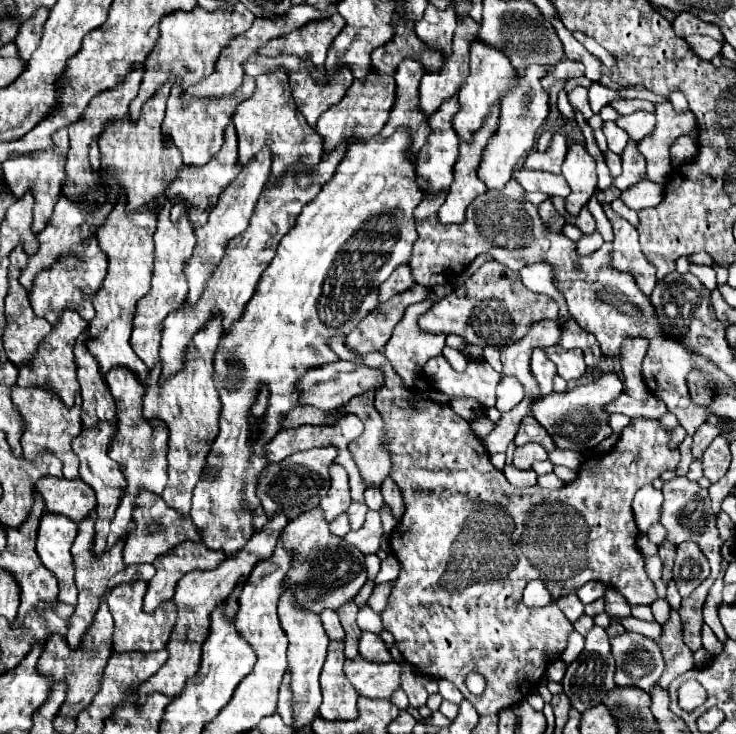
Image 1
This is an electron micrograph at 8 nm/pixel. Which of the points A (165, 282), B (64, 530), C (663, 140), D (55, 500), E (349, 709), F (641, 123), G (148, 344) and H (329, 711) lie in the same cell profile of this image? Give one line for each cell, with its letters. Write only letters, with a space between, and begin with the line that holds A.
A G
B
C
D
E H
F

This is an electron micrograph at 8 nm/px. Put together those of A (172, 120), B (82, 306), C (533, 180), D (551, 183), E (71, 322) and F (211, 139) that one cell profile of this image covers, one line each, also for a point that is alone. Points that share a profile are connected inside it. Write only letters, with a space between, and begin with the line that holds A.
A F
B
C D
E

